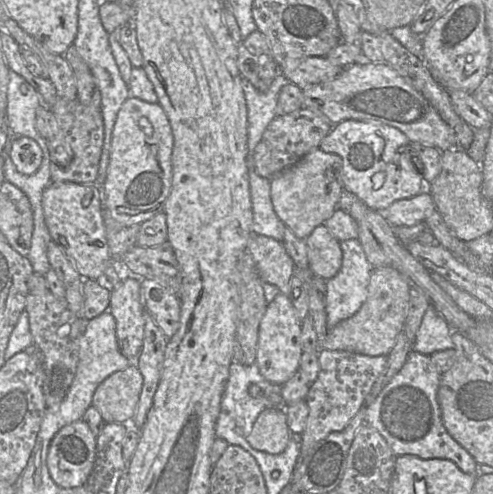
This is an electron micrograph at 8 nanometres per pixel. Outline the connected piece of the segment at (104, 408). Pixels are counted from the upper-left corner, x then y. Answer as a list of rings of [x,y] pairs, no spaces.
[[[135,364],[117,371],[105,379],[95,390],[92,405],[100,412],[105,423],[129,425],[134,417],[143,386],[143,377]]]

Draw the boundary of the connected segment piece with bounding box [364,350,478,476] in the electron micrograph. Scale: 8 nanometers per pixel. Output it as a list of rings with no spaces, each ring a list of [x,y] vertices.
[[[415,350],[408,353],[400,371],[364,406],[365,424],[375,428],[385,438],[395,456],[410,454],[421,459],[448,459],[464,473],[477,476],[477,462],[450,436],[443,424],[437,398],[441,374],[429,356]]]

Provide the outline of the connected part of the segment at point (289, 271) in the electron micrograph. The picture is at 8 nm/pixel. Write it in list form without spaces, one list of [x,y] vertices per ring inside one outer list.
[[[251,235],[247,250],[262,279],[290,296],[290,281],[296,273],[295,264],[283,242],[263,235]]]

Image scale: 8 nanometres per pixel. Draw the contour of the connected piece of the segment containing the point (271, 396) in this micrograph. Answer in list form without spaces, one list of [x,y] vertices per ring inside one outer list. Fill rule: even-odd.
[[[233,361],[230,364],[229,377],[220,404],[220,413],[215,426],[215,437],[225,440],[228,444],[240,443],[248,450],[254,449],[247,441],[247,437],[259,414],[272,407],[283,407],[281,386],[266,380],[261,375],[256,363],[246,366]],[[252,384],[257,384],[263,390],[264,396],[258,398],[250,396],[248,388]],[[239,421],[243,421],[243,424],[245,424],[242,425],[245,426],[244,431],[234,427]]]

